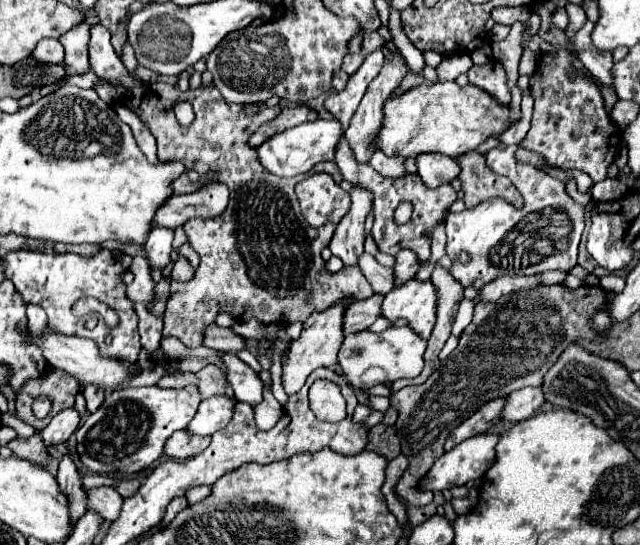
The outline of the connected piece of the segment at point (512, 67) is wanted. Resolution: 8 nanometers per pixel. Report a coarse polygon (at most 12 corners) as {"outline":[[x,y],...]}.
{"outline":[[516,22],[506,40],[492,44],[506,70],[510,92],[518,80],[524,24]]}

